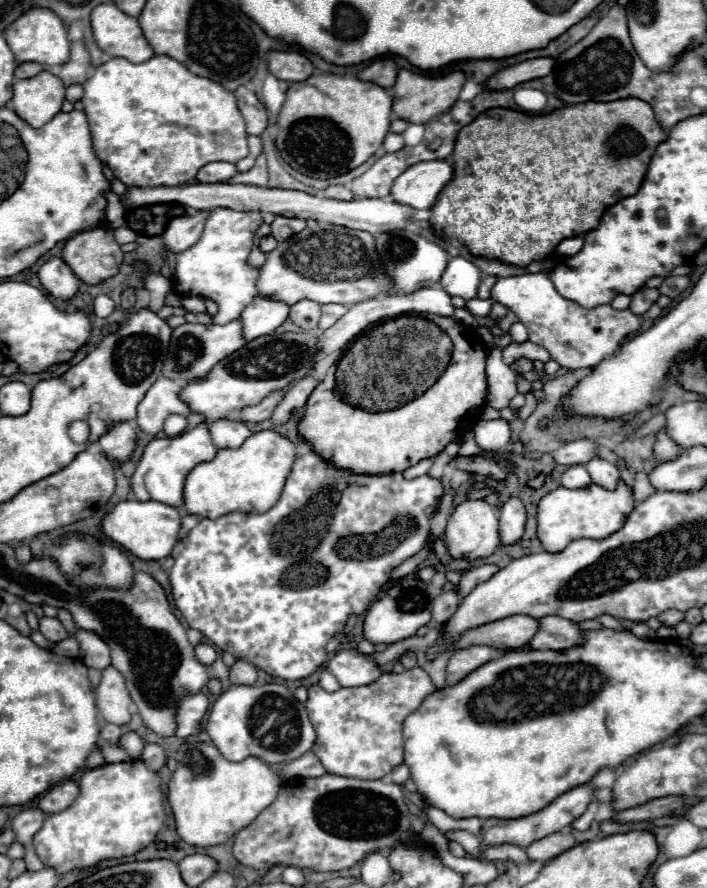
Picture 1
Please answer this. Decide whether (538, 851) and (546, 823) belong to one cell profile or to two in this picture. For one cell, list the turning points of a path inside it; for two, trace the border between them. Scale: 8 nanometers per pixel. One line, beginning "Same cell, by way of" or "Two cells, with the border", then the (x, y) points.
Two cells, with the border (527, 849), (533, 842), (537, 842), (537, 840), (541, 840), (545, 836), (571, 828)

